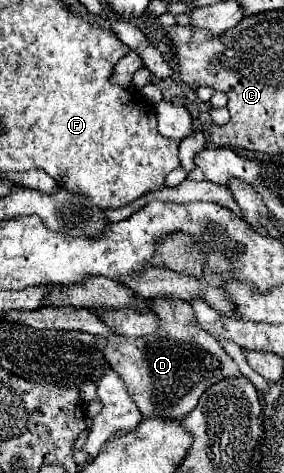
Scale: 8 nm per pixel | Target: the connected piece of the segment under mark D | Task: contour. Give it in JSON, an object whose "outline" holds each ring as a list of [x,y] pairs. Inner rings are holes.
{"outline":[[[151,298],[153,310],[161,318],[161,332],[153,336],[127,338],[109,336],[101,348],[111,368],[123,378],[131,400],[145,420],[181,420],[195,406],[201,394],[221,378],[239,378],[241,372],[219,342],[197,328],[189,302],[179,298]]]}

